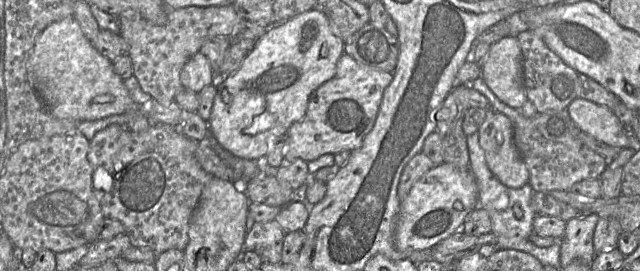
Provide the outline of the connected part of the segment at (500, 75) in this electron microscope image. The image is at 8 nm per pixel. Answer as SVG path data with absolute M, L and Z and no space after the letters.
M508 35L491 45L480 76L508 106L520 110L528 100L523 84L523 59L516 36Z

